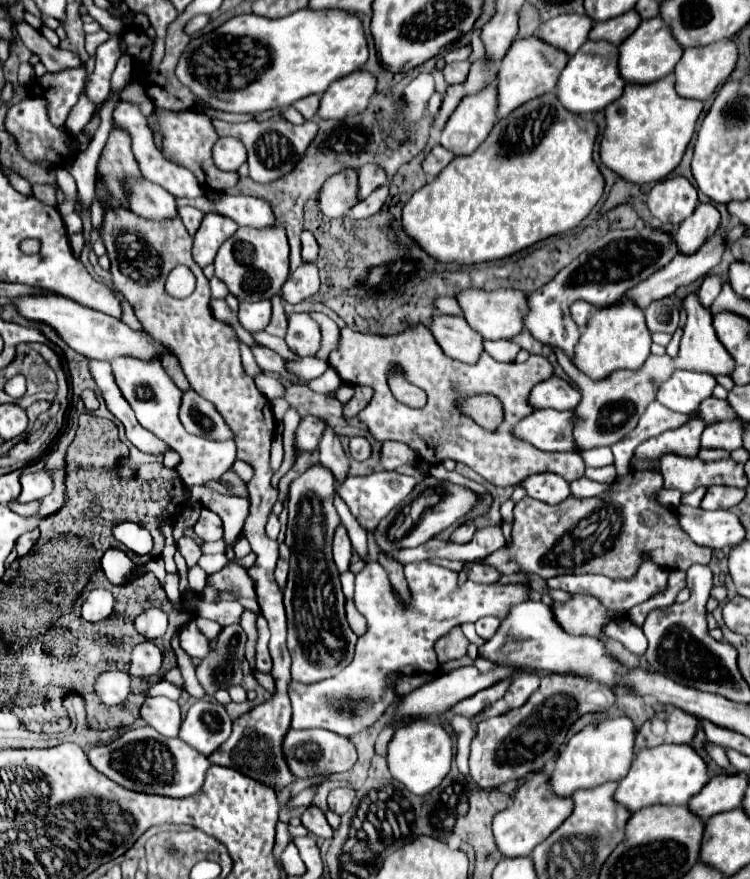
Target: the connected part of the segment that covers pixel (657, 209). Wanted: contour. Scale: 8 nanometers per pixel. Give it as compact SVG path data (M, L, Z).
M684 176L662 180L648 194L648 208L652 216L664 224L678 226L696 210L698 204L698 192Z

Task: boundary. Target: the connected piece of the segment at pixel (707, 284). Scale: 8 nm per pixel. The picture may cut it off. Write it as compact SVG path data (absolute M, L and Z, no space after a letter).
M712 274L712 276L706 276L706 278L704 278L704 282L702 282L700 290L698 290L698 298L700 298L700 302L702 302L704 308L710 310L712 302L714 302L716 296L720 294L720 286L722 286L720 276L714 276L714 274Z

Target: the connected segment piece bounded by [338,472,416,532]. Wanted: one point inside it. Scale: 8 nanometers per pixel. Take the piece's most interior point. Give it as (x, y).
(370, 498)

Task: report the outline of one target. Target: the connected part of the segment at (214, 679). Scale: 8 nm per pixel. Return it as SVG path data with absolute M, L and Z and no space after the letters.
M240 624L224 626L218 638L218 646L196 668L198 682L208 696L214 696L218 688L228 690L242 680L240 660L244 658L246 634Z

